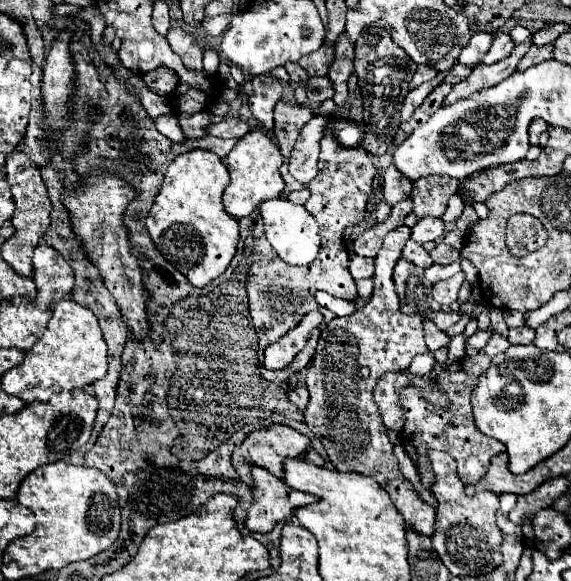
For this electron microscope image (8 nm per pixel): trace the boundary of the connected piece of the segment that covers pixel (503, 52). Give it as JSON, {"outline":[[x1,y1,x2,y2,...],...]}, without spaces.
{"outline":[[497,33,495,39,493,39,491,49,483,55,481,63,485,63,485,65,493,65,493,63,497,63,497,61,509,57,511,51,513,51,513,47,515,47,515,43,513,43,511,35,507,35,507,33]]}

